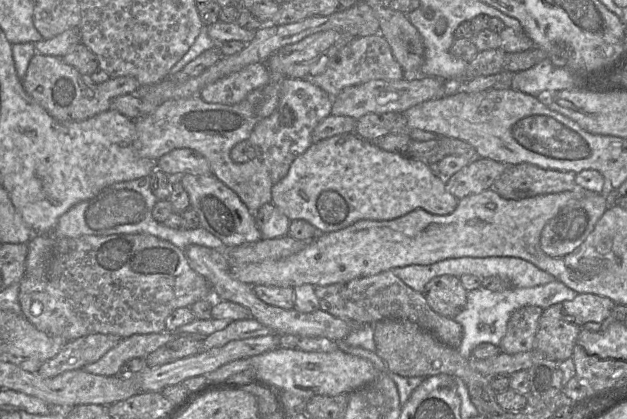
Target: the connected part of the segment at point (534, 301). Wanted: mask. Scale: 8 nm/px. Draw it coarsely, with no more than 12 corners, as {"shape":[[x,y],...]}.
{"shape":[[555,279],[534,287],[468,291],[455,316],[458,352],[481,343],[500,346],[514,311],[543,310],[578,293]]}

